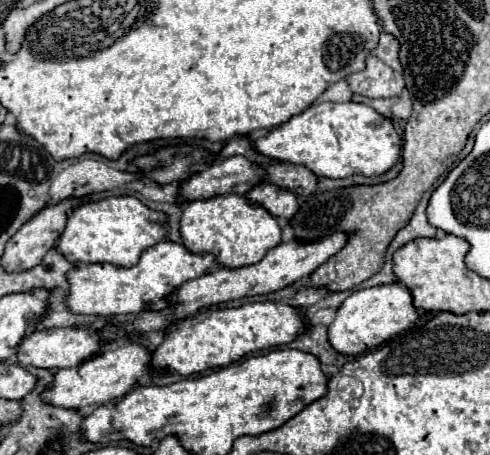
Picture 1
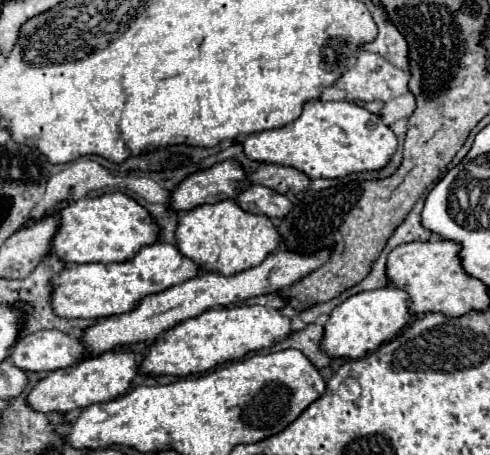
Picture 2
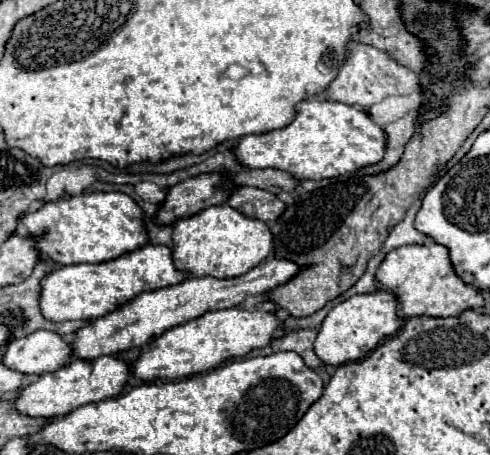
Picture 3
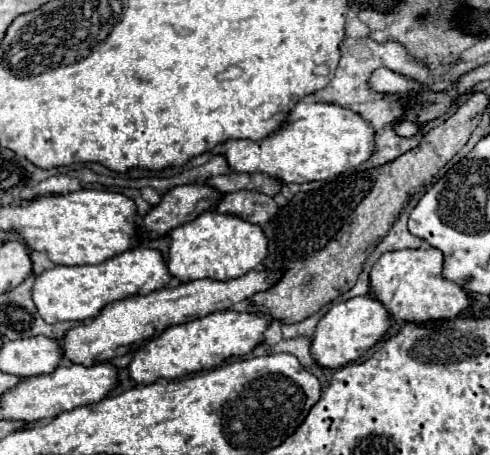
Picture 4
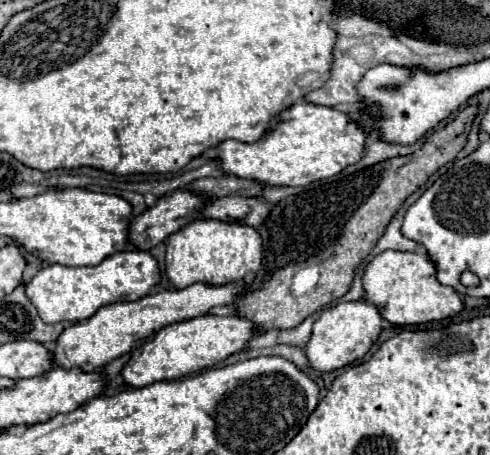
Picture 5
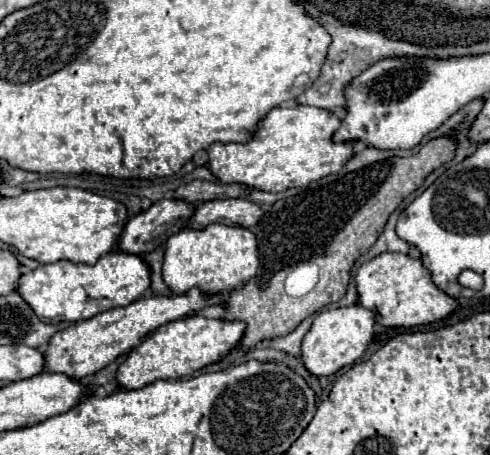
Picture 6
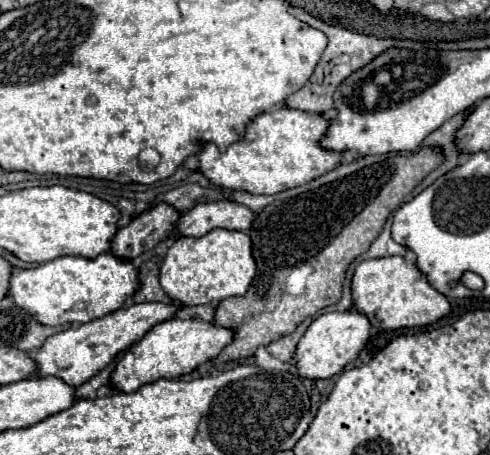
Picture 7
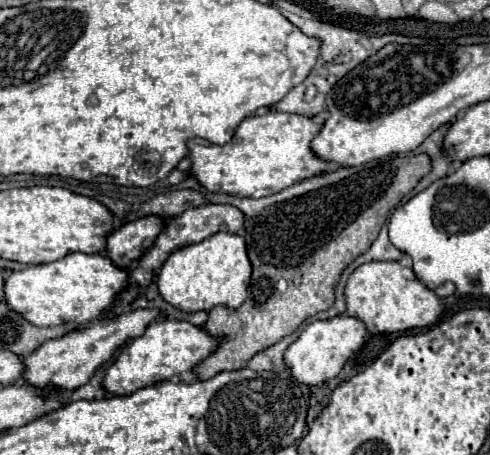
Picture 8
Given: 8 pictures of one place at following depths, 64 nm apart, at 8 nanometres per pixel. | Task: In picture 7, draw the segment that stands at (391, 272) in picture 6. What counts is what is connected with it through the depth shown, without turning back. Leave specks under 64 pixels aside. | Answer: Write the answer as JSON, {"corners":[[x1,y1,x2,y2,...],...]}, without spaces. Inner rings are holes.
{"corners":[[384,256,358,264,352,278,352,298,354,308,364,312,370,324,380,330,428,326,450,314,448,298,434,290,428,284,426,274,420,272,416,264,406,262,402,256]]}

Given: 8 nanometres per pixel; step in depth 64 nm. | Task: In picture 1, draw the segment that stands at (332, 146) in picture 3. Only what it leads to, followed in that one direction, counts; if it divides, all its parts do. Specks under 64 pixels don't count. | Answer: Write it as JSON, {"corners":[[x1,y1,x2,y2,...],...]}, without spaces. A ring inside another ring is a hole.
{"corners":[[322,102,322,104,312,104,302,114,290,118,282,126,274,128,268,136,258,138,254,148,258,152,270,156,270,158,308,166,316,176,328,176,328,178,346,178,352,174,380,176,380,174,388,172,398,162,400,136,398,136,390,118,378,114,374,108,370,108,366,104,360,104,360,102,342,102,342,104]]}

